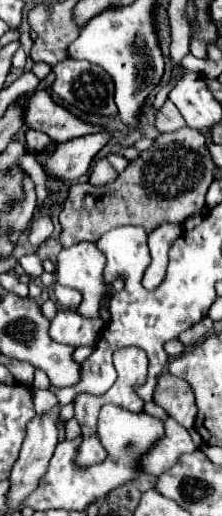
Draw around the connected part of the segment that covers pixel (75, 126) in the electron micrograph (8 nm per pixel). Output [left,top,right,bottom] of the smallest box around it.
[23,90,101,142]

